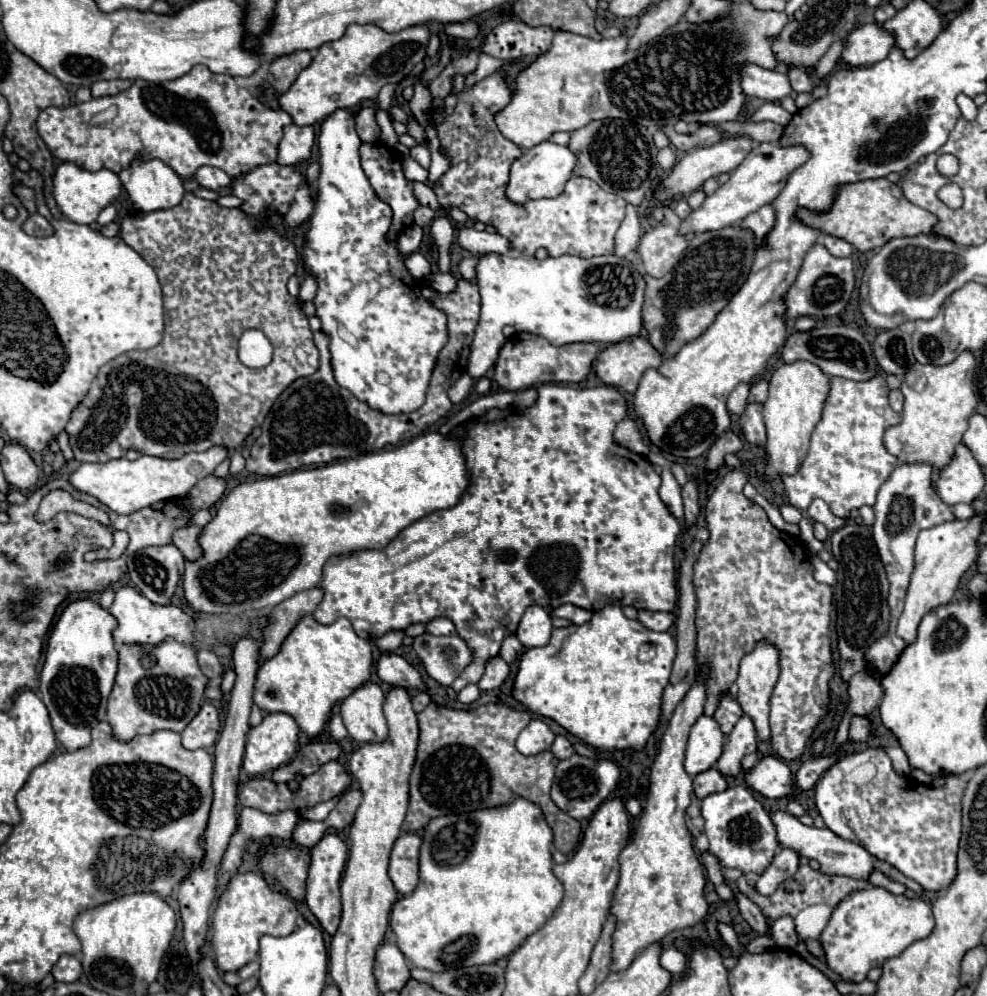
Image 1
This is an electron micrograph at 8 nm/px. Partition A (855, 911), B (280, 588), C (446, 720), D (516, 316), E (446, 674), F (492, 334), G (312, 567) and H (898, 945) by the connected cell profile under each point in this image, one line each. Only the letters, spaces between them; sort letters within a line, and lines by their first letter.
A H
B G
C
D F
E

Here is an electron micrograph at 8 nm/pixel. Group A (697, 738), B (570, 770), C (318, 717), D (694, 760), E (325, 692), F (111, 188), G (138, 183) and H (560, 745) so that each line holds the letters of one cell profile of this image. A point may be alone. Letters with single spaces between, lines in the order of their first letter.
A D
B
C E
F
G
H

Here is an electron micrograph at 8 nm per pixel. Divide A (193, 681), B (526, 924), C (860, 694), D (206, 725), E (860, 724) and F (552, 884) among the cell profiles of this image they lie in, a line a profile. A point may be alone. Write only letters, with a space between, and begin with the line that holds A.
A
B F
C
D
E

